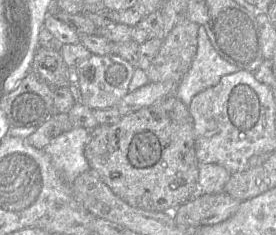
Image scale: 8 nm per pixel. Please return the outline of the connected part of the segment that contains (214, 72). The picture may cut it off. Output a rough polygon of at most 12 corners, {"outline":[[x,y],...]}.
{"outline":[[198,27],[192,65],[175,95],[188,107],[198,93],[239,71]]}

